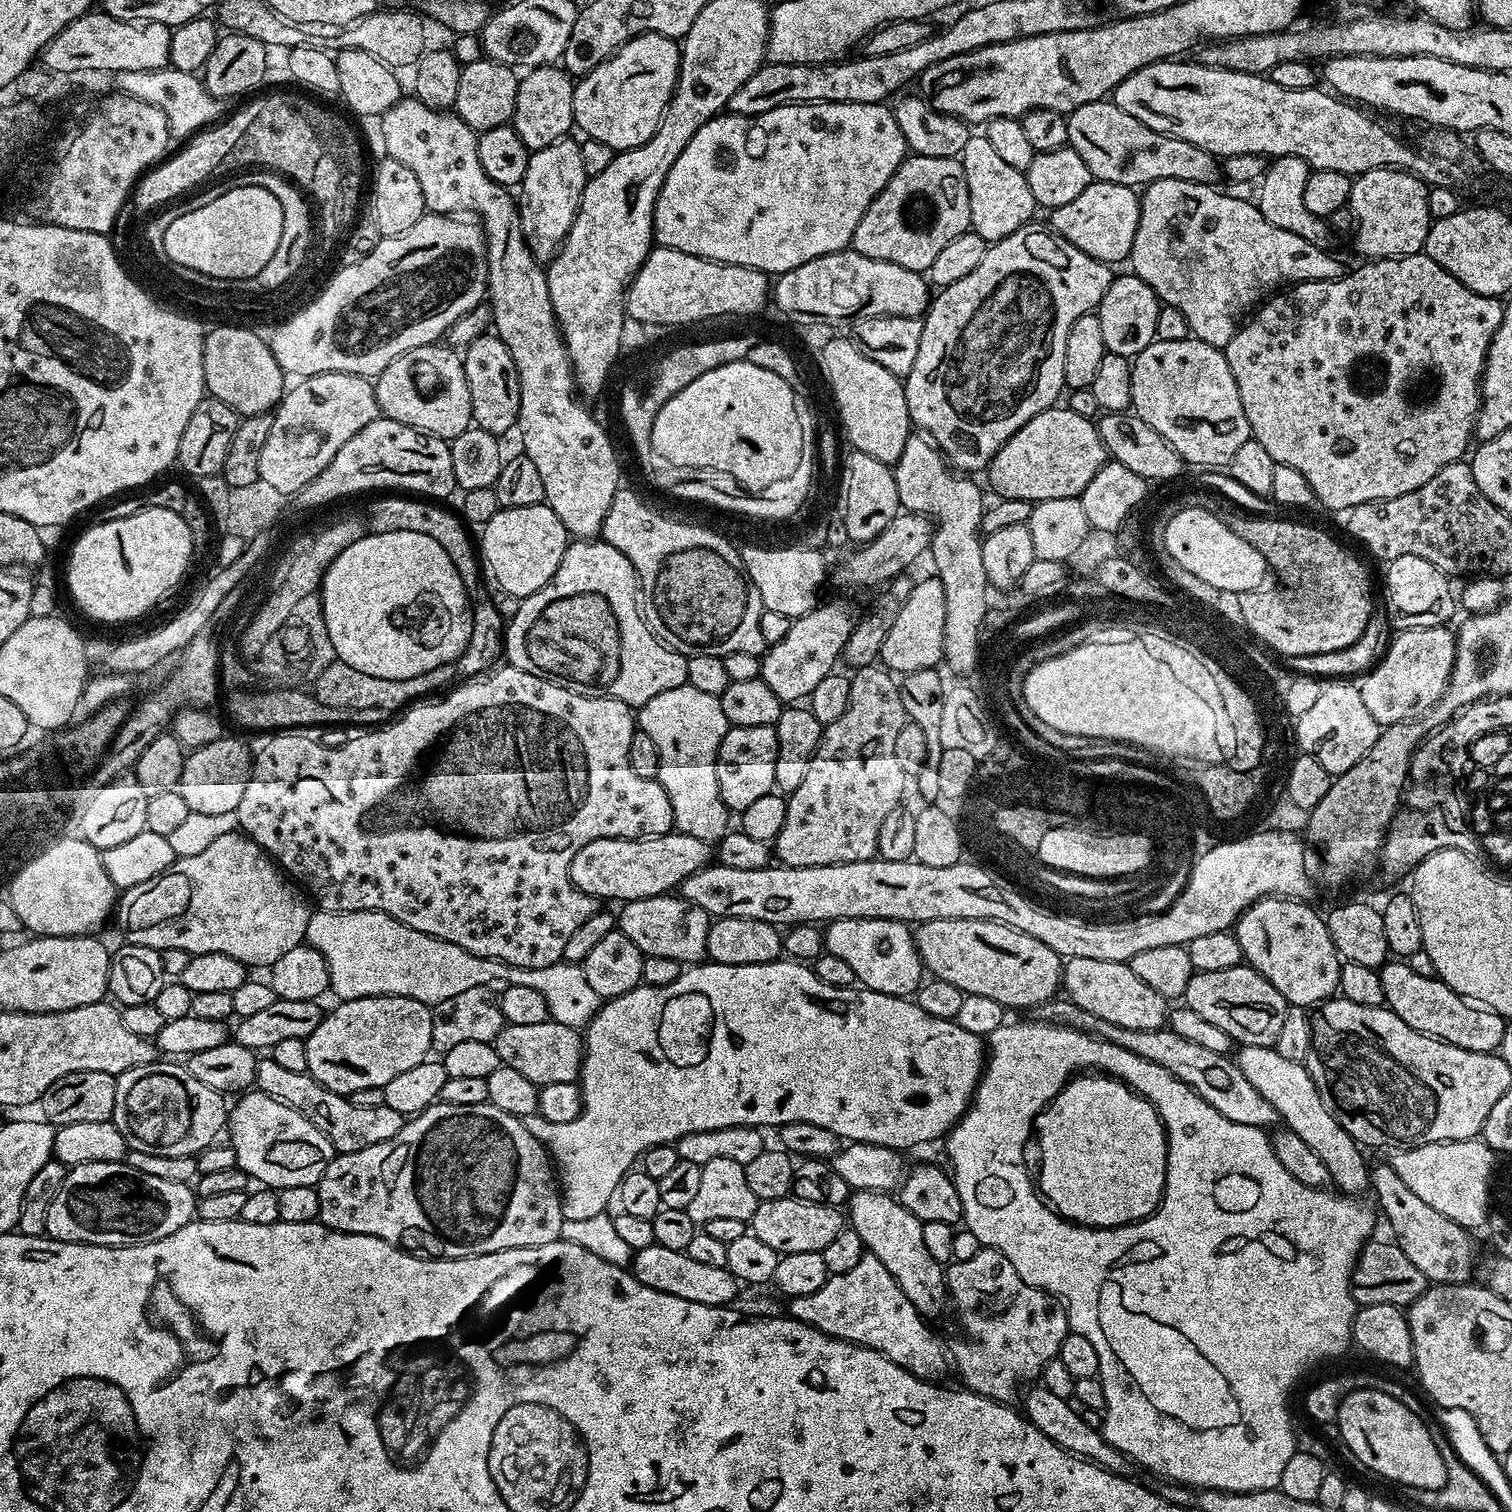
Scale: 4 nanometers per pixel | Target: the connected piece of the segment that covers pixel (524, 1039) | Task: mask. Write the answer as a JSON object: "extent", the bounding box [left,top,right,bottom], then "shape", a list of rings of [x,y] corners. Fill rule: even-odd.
{"extent":[494,1019,582,1086],"shape":[[[554,1019],[538,1022],[534,1026],[505,1023],[504,1029],[494,1041],[500,1064],[526,1074],[530,1082],[537,1086],[554,1082],[576,1082],[580,1079],[582,1063],[582,1036],[570,1026],[562,1026]]]}

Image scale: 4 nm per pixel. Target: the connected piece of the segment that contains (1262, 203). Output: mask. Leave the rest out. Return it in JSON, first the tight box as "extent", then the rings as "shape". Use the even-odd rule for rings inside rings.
{"extent":[1256,156,1338,251],"shape":[[[1297,156],[1275,157],[1261,177],[1260,198],[1257,198],[1256,204],[1260,213],[1271,225],[1278,226],[1282,230],[1289,230],[1292,234],[1298,234],[1311,245],[1329,251],[1334,248],[1333,245],[1338,239],[1335,229],[1327,219],[1312,214],[1304,204],[1303,191],[1311,171],[1308,163]]]}

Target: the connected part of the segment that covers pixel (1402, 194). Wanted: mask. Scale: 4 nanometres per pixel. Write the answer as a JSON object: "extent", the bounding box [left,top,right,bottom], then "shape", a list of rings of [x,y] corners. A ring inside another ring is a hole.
{"extent":[1347,168,1433,260],"shape":[[[1375,168],[1353,179],[1347,207],[1354,217],[1356,248],[1364,258],[1385,260],[1388,256],[1414,256],[1423,253],[1428,229],[1433,224],[1428,190],[1429,185],[1421,177],[1398,168]]]}

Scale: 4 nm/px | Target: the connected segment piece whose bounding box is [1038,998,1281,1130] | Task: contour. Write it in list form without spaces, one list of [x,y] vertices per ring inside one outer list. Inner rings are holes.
[[[1067,998],[1047,1000],[1045,1004],[1040,1005],[1038,1015],[1043,1023],[1061,1024],[1064,1028],[1091,1032],[1094,1036],[1101,1036],[1104,1040],[1109,1040],[1130,1050],[1131,1055],[1138,1054],[1138,1058],[1146,1058],[1146,1062],[1154,1062],[1166,1070],[1170,1070],[1170,1074],[1174,1074],[1174,1078],[1186,1082],[1186,1086],[1190,1086],[1203,1100],[1210,1102],[1210,1106],[1214,1106],[1214,1110],[1218,1110],[1218,1114],[1230,1118],[1230,1122],[1238,1122],[1242,1126],[1254,1126],[1265,1130],[1281,1123],[1278,1110],[1250,1084],[1246,1074],[1242,1074],[1242,1070],[1231,1055],[1206,1050],[1206,1046],[1198,1046],[1196,1043],[1190,1042],[1190,1038],[1182,1038],[1182,1034],[1174,1034],[1172,1029],[1167,1026],[1158,1030],[1126,1030],[1122,1026],[1114,1026],[1114,1022],[1094,1018],[1094,1014],[1082,1010]]]

